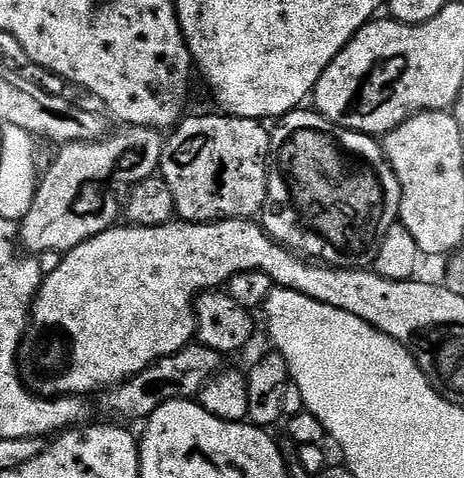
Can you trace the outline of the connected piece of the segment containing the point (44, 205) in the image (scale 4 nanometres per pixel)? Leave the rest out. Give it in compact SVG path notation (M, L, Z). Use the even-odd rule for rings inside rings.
M125 126L120 131L109 134L105 139L94 143L68 143L59 148L60 153L51 163L48 171L41 176L37 184L37 190L33 205L19 224L19 242L25 252L32 255L41 255L44 251L58 251L65 253L83 244L93 236L98 236L101 231L111 226L113 213L108 209L99 209L104 199L98 195L100 186L108 182L126 163L127 186L133 187L157 174L161 166L164 150L164 137L159 130L147 127Z

